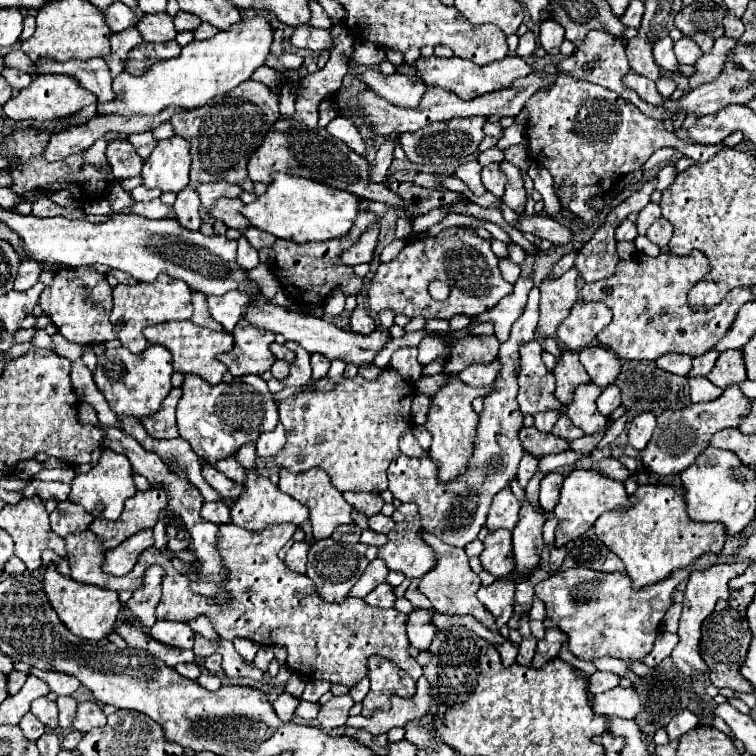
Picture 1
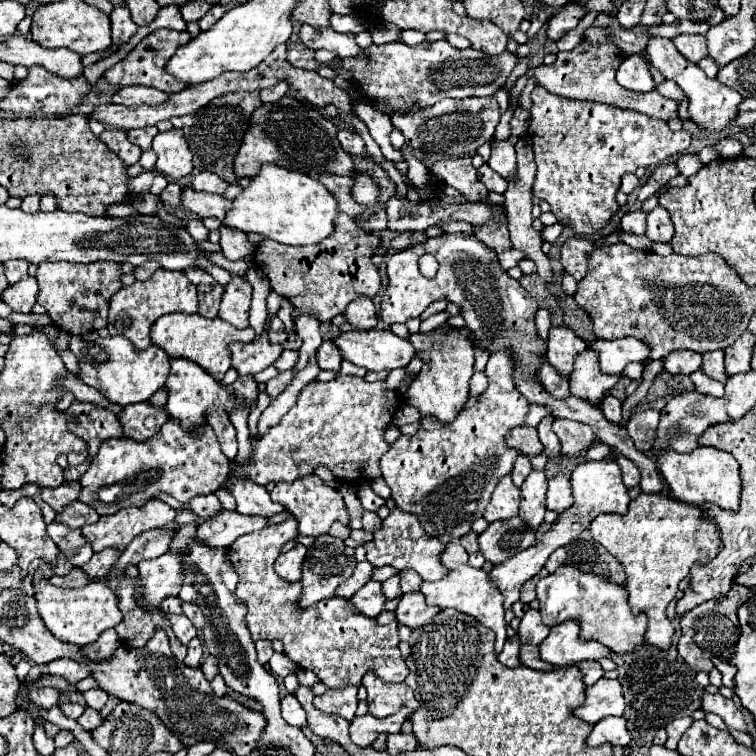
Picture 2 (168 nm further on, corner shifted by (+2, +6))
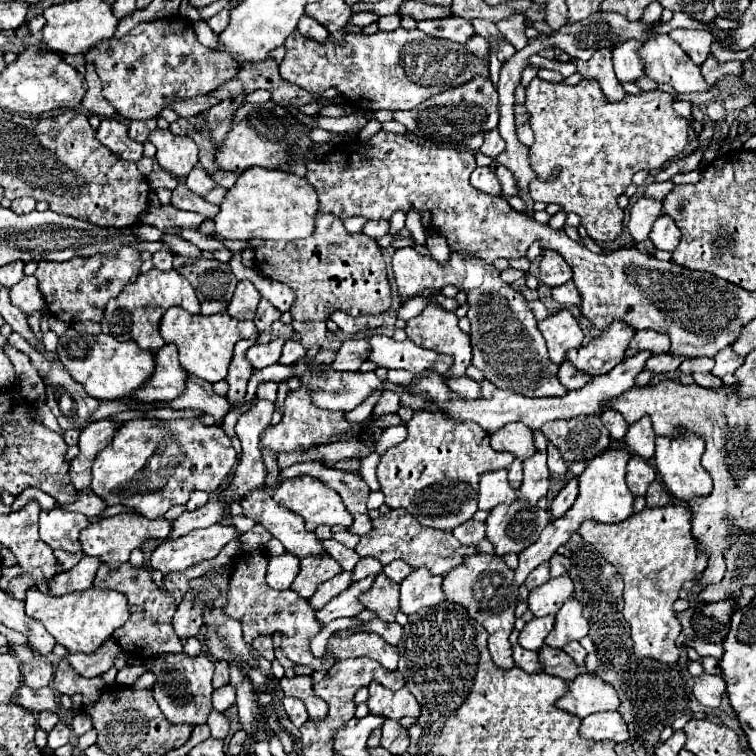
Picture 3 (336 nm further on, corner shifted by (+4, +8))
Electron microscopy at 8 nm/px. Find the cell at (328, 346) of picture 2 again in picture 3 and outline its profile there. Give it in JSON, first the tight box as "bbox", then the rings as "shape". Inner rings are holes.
{"bbox":[332,339,368,371],"shape":[[[350,339],[344,341],[332,369],[336,371],[360,371],[360,365],[368,361],[368,343],[366,339]]]}

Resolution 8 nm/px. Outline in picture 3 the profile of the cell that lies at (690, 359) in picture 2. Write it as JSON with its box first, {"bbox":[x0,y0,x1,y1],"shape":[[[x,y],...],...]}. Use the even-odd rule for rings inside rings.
{"bbox":[680,357,714,373],"shape":[[[694,357],[694,359],[686,359],[680,365],[682,373],[710,373],[714,367],[714,359],[710,357]]]}

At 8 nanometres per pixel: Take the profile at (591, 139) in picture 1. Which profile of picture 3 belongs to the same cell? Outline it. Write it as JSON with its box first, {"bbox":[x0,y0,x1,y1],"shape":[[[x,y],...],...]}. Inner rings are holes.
{"bbox":[526,79,688,241],"shape":[[[532,79],[526,87],[526,109],[530,113],[528,125],[534,131],[534,145],[530,147],[530,167],[538,175],[532,179],[530,195],[534,201],[558,203],[566,213],[576,213],[582,217],[582,227],[594,241],[614,241],[622,233],[624,211],[618,207],[616,199],[632,183],[632,177],[642,169],[662,169],[672,157],[680,155],[688,139],[688,121],[680,117],[674,107],[674,99],[664,91],[648,91],[640,95],[628,95],[620,103],[608,103],[600,85],[592,79],[582,79],[578,85],[548,83],[542,79]],[[560,167],[558,177],[550,177],[552,171]]]}

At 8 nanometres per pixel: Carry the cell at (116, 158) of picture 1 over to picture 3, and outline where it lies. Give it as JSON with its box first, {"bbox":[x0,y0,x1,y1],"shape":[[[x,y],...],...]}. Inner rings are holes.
{"bbox":[96,119,142,161],"shape":[[[102,119],[96,135],[100,143],[126,161],[138,161],[142,157],[142,143],[136,143],[128,137],[128,125],[120,119]]]}

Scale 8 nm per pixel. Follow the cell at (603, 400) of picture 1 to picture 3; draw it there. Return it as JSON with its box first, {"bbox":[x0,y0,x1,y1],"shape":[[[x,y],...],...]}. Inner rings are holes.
{"bbox":[600,409,628,439],"shape":[[[606,409],[606,411],[602,411],[600,419],[602,419],[602,423],[608,427],[612,439],[622,439],[622,437],[626,435],[626,431],[628,431],[628,423],[624,421],[624,417],[622,417],[618,411],[610,411],[610,409]]]}

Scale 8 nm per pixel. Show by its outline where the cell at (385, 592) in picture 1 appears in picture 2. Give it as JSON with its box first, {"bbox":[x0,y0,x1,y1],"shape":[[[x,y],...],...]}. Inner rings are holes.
{"bbox":[350,579,386,617],"shape":[[[370,579],[352,599],[350,599],[360,613],[364,613],[366,617],[376,617],[382,613],[384,605],[386,605],[386,597],[382,597],[382,583]]]}

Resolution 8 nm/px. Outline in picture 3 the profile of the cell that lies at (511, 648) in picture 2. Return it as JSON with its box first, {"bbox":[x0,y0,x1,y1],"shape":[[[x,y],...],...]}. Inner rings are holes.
{"bbox":[514,645,542,673],"shape":[[[514,645],[514,661],[520,669],[528,671],[528,673],[538,673],[542,671],[540,667],[540,659],[538,659],[538,651],[526,651],[520,645]]]}

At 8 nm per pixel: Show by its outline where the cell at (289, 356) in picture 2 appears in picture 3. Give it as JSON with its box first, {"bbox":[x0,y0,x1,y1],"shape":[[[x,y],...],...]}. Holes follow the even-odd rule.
{"bbox":[280,339,306,365],"shape":[[[288,339],[286,345],[284,345],[280,363],[284,363],[284,365],[292,365],[294,361],[298,361],[298,359],[304,357],[304,355],[306,355],[306,349],[302,347],[302,343],[296,341],[296,339]]]}

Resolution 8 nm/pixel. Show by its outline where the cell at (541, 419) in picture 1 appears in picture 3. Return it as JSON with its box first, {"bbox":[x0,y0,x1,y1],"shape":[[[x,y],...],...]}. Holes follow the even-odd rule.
{"bbox":[548,443,568,477],"shape":[[[548,443],[548,445],[550,445],[550,447],[548,447],[548,469],[550,469],[550,473],[552,473],[554,477],[566,475],[568,467],[566,467],[564,459],[560,457],[560,451],[558,451],[552,443]]]}

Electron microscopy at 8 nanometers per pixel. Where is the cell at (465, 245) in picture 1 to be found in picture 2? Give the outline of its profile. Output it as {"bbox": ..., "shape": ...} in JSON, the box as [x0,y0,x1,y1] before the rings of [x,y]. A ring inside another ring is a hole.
{"bbox":[380,233,662,493],"shape":[[[448,233],[446,239],[428,239],[424,243],[416,243],[404,251],[394,253],[388,259],[386,273],[388,273],[388,287],[386,287],[386,291],[382,295],[382,303],[380,303],[380,307],[382,307],[380,317],[386,325],[406,323],[412,317],[420,317],[420,313],[438,299],[456,303],[466,321],[466,327],[476,333],[478,345],[486,347],[488,351],[496,351],[496,349],[504,349],[504,347],[514,349],[514,357],[518,361],[518,369],[514,371],[514,381],[516,381],[518,391],[530,403],[546,405],[556,417],[574,419],[574,421],[590,425],[594,429],[594,435],[598,437],[598,441],[614,447],[618,453],[628,457],[638,467],[638,471],[642,475],[640,487],[644,493],[662,491],[662,479],[658,475],[656,463],[634,447],[634,443],[630,441],[630,435],[626,433],[626,429],[622,425],[614,425],[614,423],[606,421],[604,413],[598,407],[588,405],[586,401],[582,401],[578,397],[554,399],[550,393],[546,393],[542,389],[542,385],[538,385],[538,379],[536,379],[538,357],[542,357],[546,353],[546,343],[538,337],[536,325],[534,325],[534,313],[536,313],[538,305],[526,293],[526,289],[522,289],[522,285],[516,279],[510,279],[506,275],[506,271],[502,269],[502,265],[498,261],[498,253],[494,253],[490,247],[482,245],[482,241],[472,239],[470,235]],[[424,253],[434,255],[440,263],[438,275],[434,279],[426,279],[418,271],[418,259]]]}

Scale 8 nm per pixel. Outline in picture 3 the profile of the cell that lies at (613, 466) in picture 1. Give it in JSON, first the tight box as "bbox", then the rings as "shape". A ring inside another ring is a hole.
{"bbox":[626,457,656,497],"shape":[[[632,457],[628,463],[628,475],[626,475],[628,487],[634,493],[634,497],[644,497],[648,491],[648,485],[656,481],[656,469],[650,467],[644,459]]]}

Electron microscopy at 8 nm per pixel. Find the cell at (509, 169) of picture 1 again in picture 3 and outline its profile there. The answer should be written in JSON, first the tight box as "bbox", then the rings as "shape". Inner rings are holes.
{"bbox":[480,129,504,157],"shape":[[[498,129],[488,131],[488,135],[484,135],[484,145],[480,147],[480,151],[488,157],[498,157],[504,151],[504,139],[500,137]]]}

